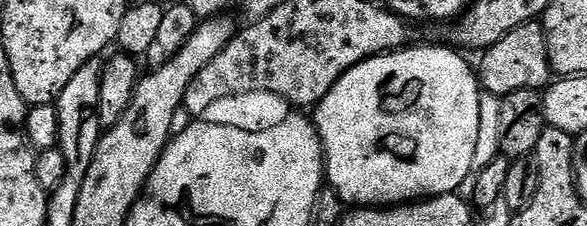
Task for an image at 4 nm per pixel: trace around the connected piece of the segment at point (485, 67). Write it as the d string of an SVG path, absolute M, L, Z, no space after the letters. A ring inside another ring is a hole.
M532 21L517 25L501 41L497 41L482 52L479 67L477 63L477 78L484 92L497 96L517 93L521 89L542 92L552 82L553 68L547 52L547 35L543 31L542 22Z

